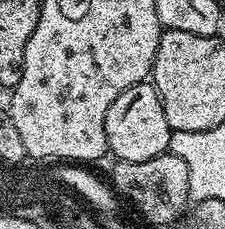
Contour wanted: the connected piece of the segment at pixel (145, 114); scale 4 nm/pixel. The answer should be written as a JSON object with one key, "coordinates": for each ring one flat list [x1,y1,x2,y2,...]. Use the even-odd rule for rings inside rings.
{"coordinates":[[148,81,138,83,134,87,126,87,126,91,122,91,122,95,114,99,114,103,110,103,110,111,106,111,108,153,117,161,154,159,154,155,167,153,172,134,173,129,166,121,162,99]]}

